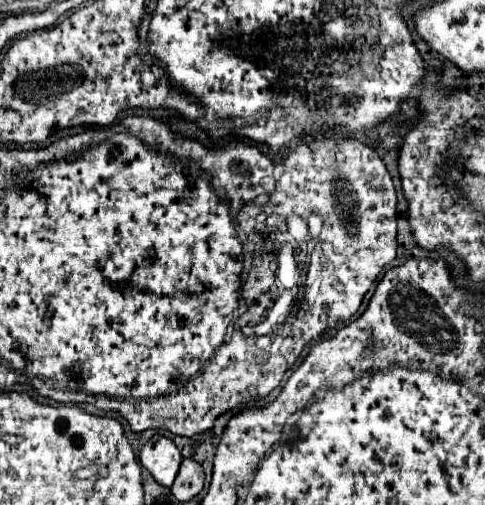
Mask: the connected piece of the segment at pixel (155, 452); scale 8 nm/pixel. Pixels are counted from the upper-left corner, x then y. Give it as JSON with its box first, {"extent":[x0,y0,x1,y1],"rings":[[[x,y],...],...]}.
{"extent":[139,434,181,486],"rings":[[[157,434],[141,448],[139,460],[161,486],[171,486],[181,464],[181,452],[171,438]]]}

